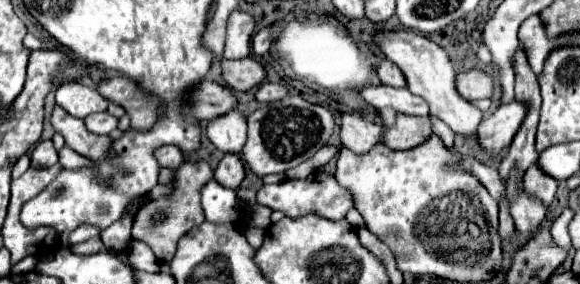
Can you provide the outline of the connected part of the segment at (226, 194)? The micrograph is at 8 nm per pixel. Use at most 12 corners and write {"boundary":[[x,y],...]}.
{"boundary":[[216,179],[202,187],[206,221],[240,223],[234,189]]}

